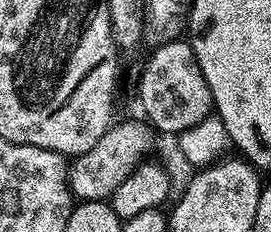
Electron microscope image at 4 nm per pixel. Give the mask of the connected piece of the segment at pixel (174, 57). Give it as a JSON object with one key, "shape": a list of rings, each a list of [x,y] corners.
{"shape":[[[190,41],[167,42],[148,56],[143,66],[143,75],[139,78],[139,102],[143,105],[142,117],[158,133],[160,130],[171,136],[178,136],[201,124],[201,120],[212,117],[213,103],[209,84],[201,72],[201,64],[197,64],[195,49]]]}

